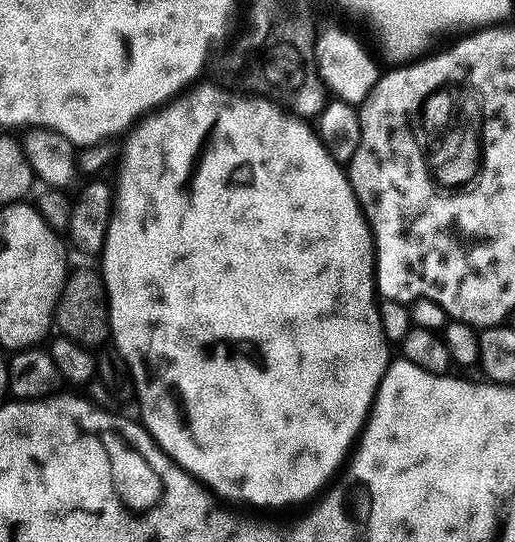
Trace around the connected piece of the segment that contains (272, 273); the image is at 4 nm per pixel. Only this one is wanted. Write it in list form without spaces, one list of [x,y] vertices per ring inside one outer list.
[[[196,82],[188,87],[183,94],[176,95],[170,103],[164,103],[162,107],[152,111],[151,114],[144,115],[130,131],[126,132],[125,138],[122,140],[124,143],[123,147],[121,143],[121,158],[117,163],[119,180],[114,180],[113,183],[111,224],[101,252],[101,258],[103,258],[101,274],[107,290],[107,308],[111,322],[110,342],[115,343],[120,357],[127,362],[125,364],[126,370],[129,372],[130,378],[134,380],[133,395],[134,398],[139,398],[138,422],[143,424],[143,428],[150,433],[155,444],[177,466],[188,471],[212,495],[220,500],[232,499],[235,503],[248,503],[251,507],[295,507],[298,503],[308,502],[307,504],[310,504],[316,496],[326,491],[332,480],[344,470],[359,434],[363,432],[363,427],[367,423],[367,416],[371,413],[371,405],[374,403],[375,394],[381,385],[381,377],[385,377],[385,369],[393,358],[392,348],[385,337],[385,329],[381,329],[381,317],[379,316],[379,303],[377,302],[377,288],[375,286],[375,236],[372,235],[371,227],[367,224],[367,219],[353,193],[351,183],[347,180],[344,164],[338,163],[325,149],[325,145],[319,139],[318,130],[312,124],[310,127],[307,124],[310,122],[306,118],[291,114],[287,108],[276,103],[274,99],[254,93],[226,91],[225,88],[218,87],[215,83],[203,82]]]

